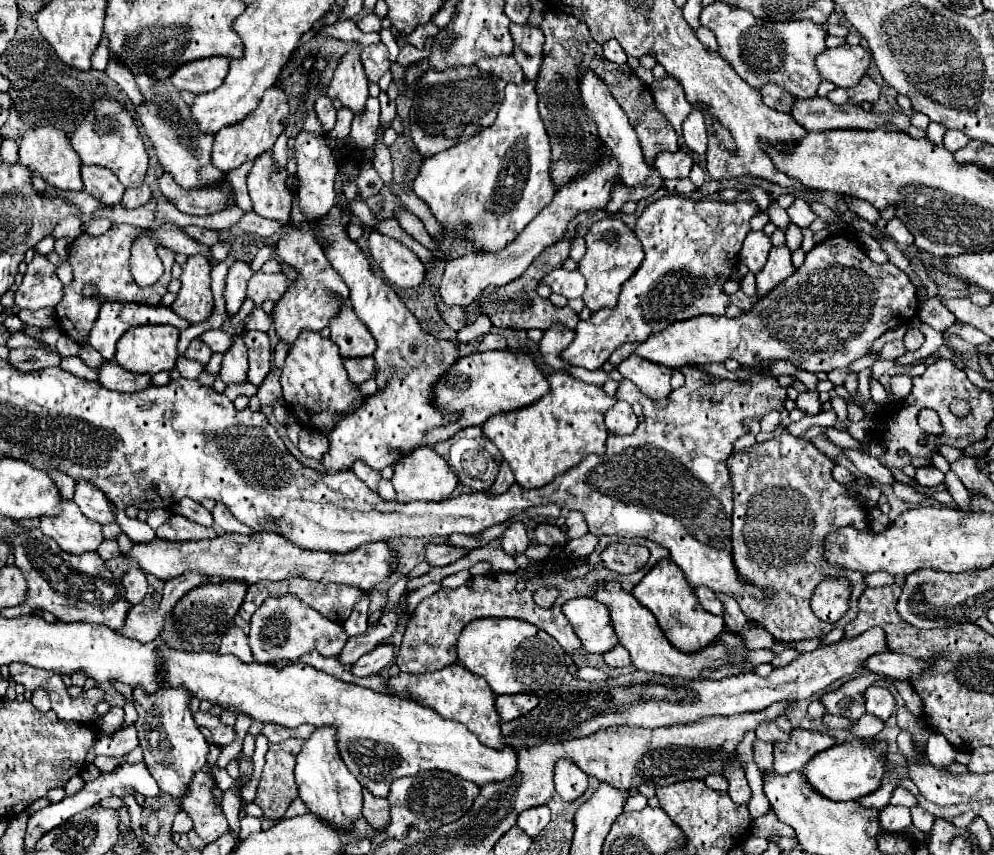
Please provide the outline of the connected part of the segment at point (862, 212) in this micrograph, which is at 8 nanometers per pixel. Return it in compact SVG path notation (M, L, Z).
M848 198L848 204L850 204L850 210L860 216L860 218L866 218L870 224L874 224L878 218L880 218L880 212L870 204L870 202L860 202L858 198Z

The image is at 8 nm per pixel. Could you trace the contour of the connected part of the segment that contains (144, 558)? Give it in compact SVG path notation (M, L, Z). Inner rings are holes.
M256 532L252 536L220 534L214 540L200 542L168 542L156 538L150 544L136 544L128 556L138 560L144 572L150 572L162 580L176 578L186 570L202 572L208 576L248 580L250 584L262 580L284 580L288 576L302 576L322 584L360 586L366 592L374 590L380 582L390 578L390 574L394 572L392 564L398 560L398 552L386 542L372 542L368 546L360 546L358 550L336 554L300 548L276 532Z

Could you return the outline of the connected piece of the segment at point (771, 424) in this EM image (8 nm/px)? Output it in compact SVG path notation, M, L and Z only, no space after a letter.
M770 410L760 424L762 424L762 432L772 432L780 424L780 410Z

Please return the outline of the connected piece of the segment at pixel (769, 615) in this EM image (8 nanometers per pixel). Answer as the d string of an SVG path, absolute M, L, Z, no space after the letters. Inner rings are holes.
M782 428L780 434L774 438L754 444L750 448L744 448L740 452L730 454L728 458L728 468L730 468L730 480L734 488L734 514L732 514L732 556L736 562L738 574L754 582L758 586L768 586L774 590L772 602L758 602L754 598L738 598L738 604L742 612L748 616L750 622L760 622L768 632L772 632L778 640L802 640L802 638L816 638L816 636L826 636L834 628L844 628L850 620L856 618L856 606L862 590L866 588L862 578L864 574L852 572L852 570L836 570L828 566L822 558L822 544L828 532L840 528L840 526L856 526L856 528L866 528L868 526L868 512L866 508L848 496L846 488L832 478L832 460L816 450L808 440L792 436L786 428ZM824 578L844 578L852 586L852 598L850 598L850 610L840 618L840 622L830 624L830 622L820 622L816 614L812 614L810 608L810 598L812 590Z

